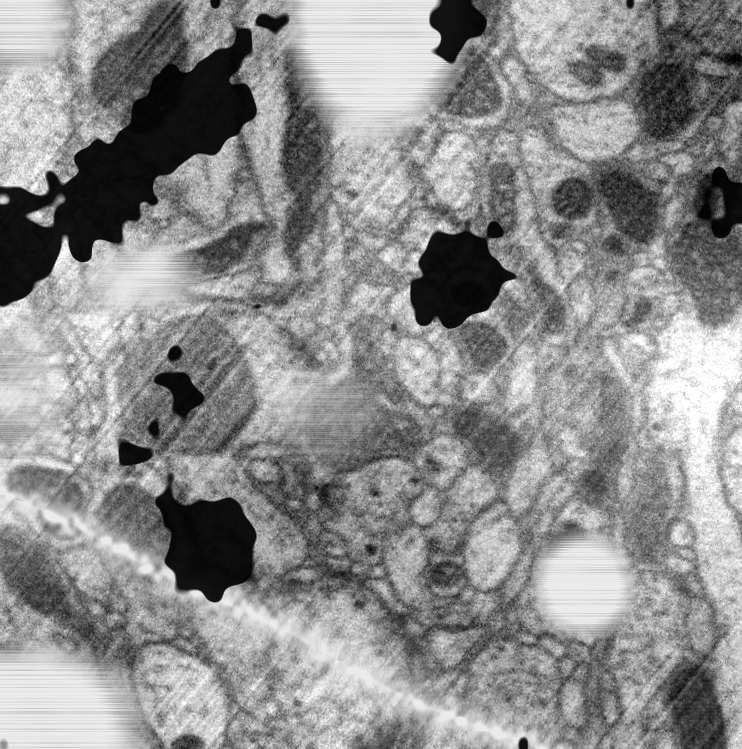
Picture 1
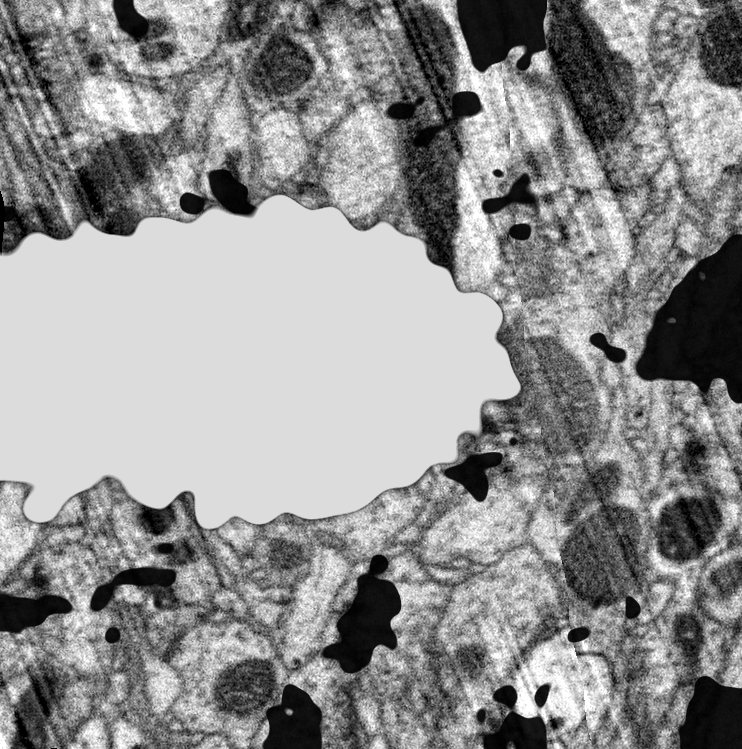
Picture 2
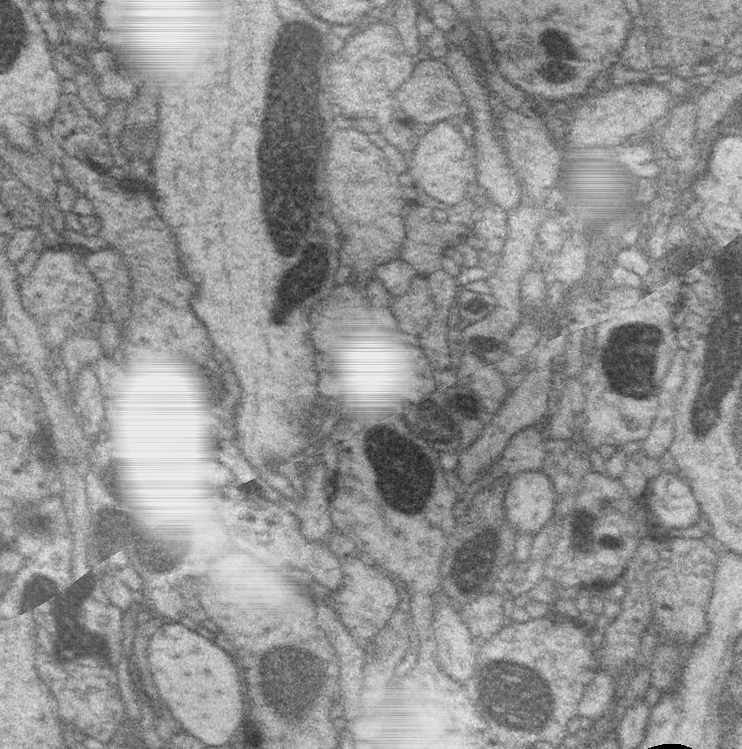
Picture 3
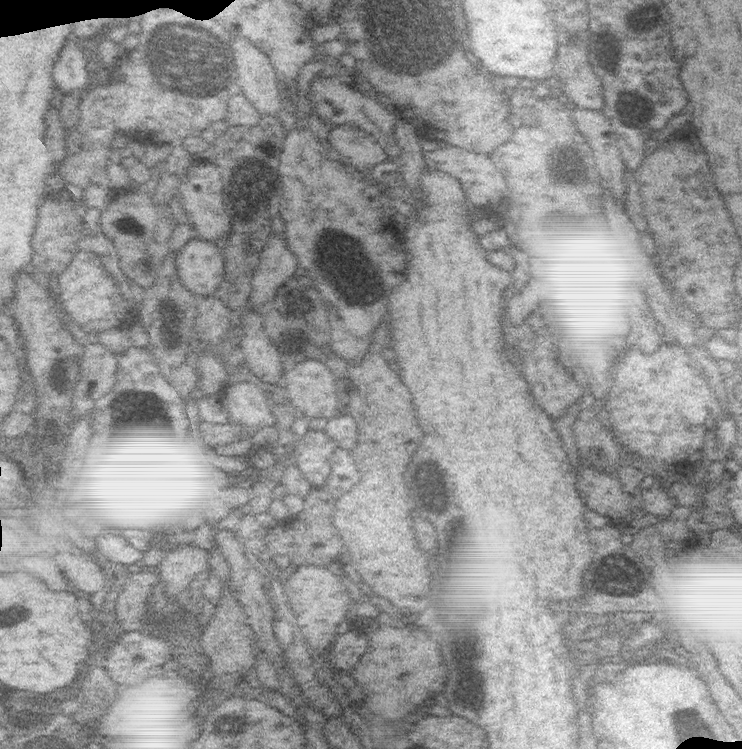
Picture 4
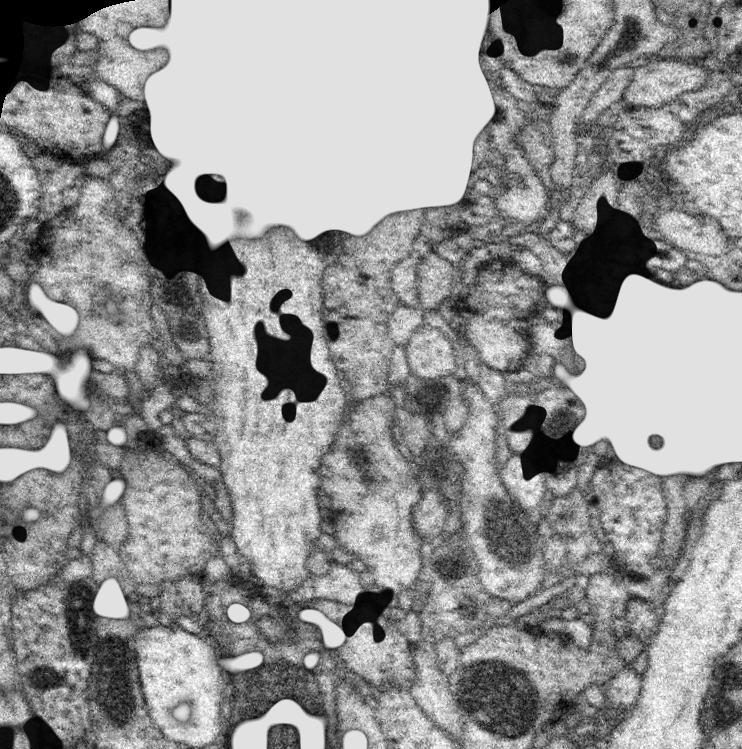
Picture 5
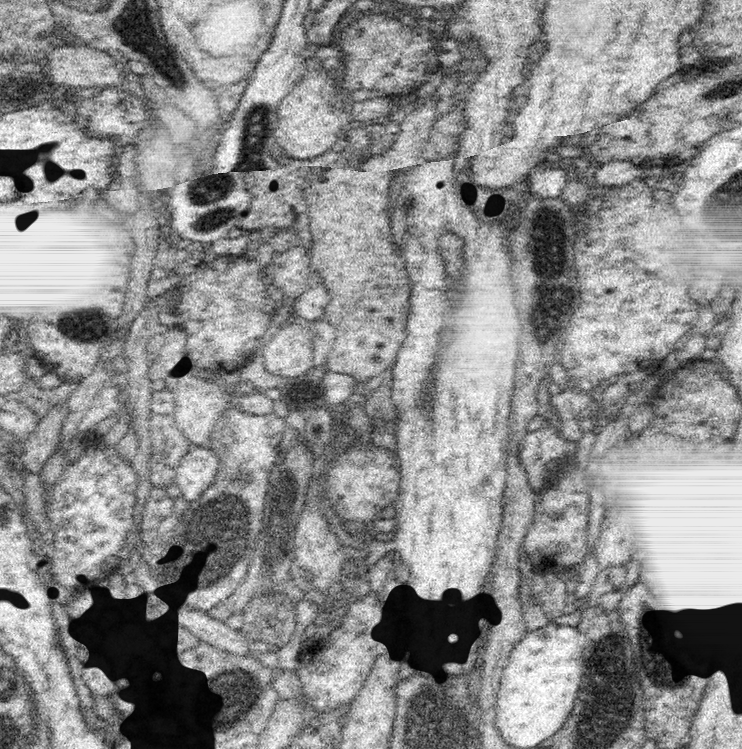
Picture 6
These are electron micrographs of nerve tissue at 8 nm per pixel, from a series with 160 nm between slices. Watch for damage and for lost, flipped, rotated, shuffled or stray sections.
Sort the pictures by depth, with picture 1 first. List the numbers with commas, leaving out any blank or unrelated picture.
1, 2, 3, 4, 5, 6

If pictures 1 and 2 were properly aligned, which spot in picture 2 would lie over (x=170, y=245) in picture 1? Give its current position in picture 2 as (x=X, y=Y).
(x=565, y=264)

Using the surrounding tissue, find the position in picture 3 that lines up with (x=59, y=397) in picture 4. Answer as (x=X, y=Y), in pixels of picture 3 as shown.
(x=705, y=402)

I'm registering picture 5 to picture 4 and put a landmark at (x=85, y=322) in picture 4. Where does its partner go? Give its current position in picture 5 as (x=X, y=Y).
(x=651, y=481)

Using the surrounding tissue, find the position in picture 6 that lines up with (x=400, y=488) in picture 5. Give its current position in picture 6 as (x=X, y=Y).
(x=322, y=492)

